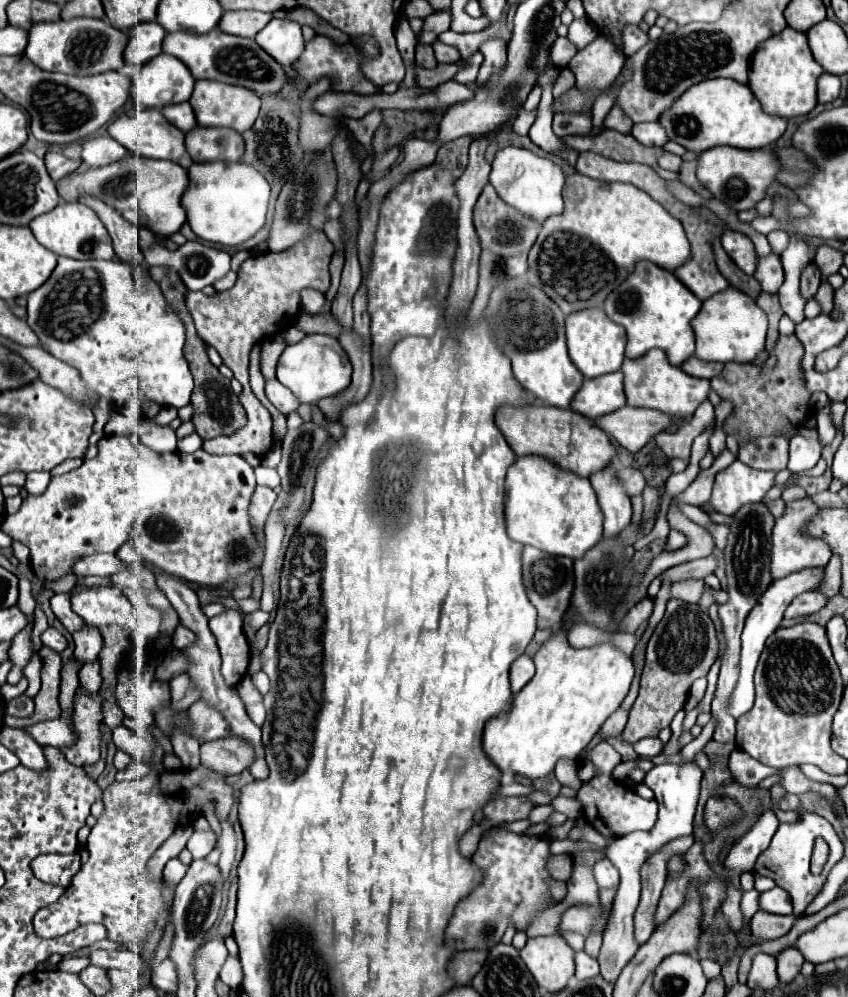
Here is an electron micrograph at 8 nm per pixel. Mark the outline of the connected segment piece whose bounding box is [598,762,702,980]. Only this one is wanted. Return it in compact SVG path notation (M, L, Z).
M670 762L656 764L644 778L644 784L656 794L656 802L660 806L656 826L650 832L636 832L636 834L624 836L620 840L614 840L606 848L608 860L620 872L620 886L618 886L618 892L614 898L610 922L604 930L604 942L602 942L602 948L598 954L600 974L606 980L616 980L616 976L620 974L620 968L624 968L624 964L628 964L628 960L636 954L636 948L640 946L632 934L632 930L634 930L632 916L638 906L640 890L642 890L640 870L642 870L644 862L652 854L660 852L668 842L692 834L692 822L694 822L694 814L696 814L696 806L698 806L698 796L700 796L700 780L702 780L702 770L694 762L692 764L670 764Z

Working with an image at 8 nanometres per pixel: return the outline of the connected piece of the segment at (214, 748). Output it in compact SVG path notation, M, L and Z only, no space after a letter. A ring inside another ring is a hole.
M226 736L224 740L204 742L200 746L200 762L202 766L224 774L240 774L254 762L254 752L244 744L244 740L236 740L236 736Z

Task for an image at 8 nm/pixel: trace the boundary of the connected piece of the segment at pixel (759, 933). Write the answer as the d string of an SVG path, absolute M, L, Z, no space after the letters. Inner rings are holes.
M760 910L750 920L750 930L752 930L752 936L758 940L776 940L786 936L794 926L794 922L796 922L794 914L778 916L778 914L766 914Z

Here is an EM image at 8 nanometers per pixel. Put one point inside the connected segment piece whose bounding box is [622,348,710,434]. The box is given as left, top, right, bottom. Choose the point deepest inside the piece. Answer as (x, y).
(650, 382)

